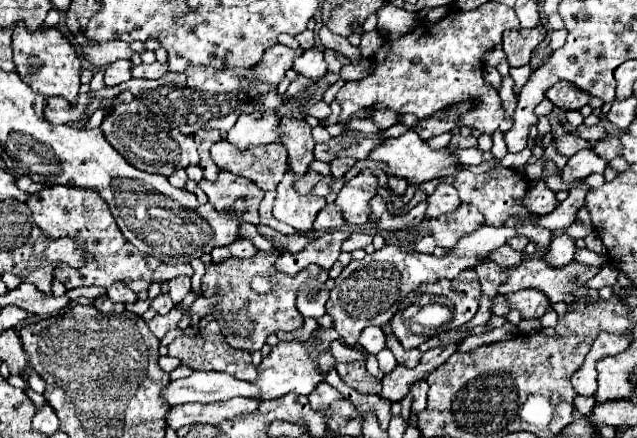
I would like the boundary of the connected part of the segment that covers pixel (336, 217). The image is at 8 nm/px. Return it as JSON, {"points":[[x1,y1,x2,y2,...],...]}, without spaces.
{"points":[[328,204,314,220,314,230,318,232,326,232,326,230,338,230,344,224,342,220,342,212,336,204]]}

